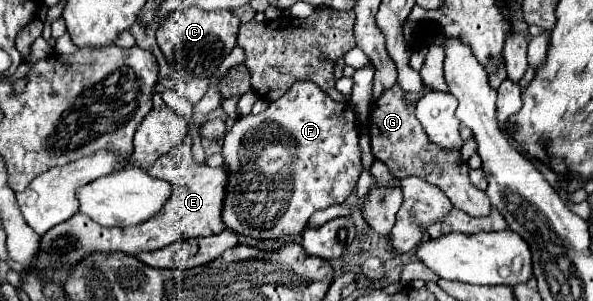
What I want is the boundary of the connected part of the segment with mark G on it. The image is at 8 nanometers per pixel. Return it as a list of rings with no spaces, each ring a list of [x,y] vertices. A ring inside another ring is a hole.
[[[395,85],[383,95],[383,99],[377,99],[373,103],[369,133],[373,157],[377,161],[383,161],[389,167],[389,171],[399,179],[415,175],[437,185],[449,197],[451,205],[455,209],[465,211],[469,217],[487,217],[491,213],[489,197],[485,195],[485,191],[479,191],[469,183],[469,167],[457,167],[459,153],[437,151],[437,147],[433,147],[429,139],[425,139],[425,131],[421,131],[421,125],[415,117],[415,107],[403,99],[401,87]]]

